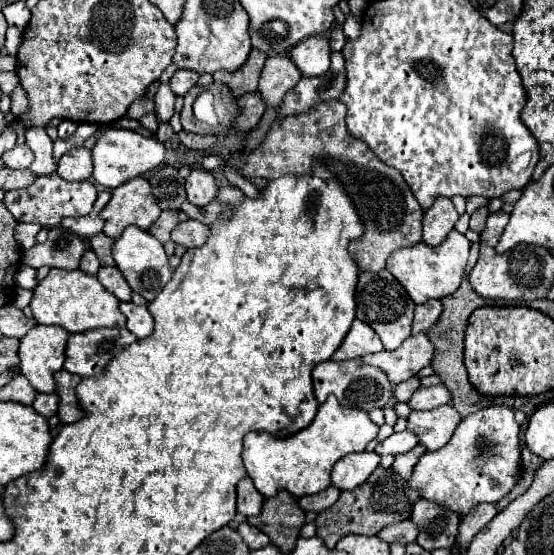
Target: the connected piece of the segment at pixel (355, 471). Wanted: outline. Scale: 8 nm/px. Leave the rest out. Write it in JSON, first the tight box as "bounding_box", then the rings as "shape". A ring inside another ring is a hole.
{"bounding_box":[331,452,381,490],"shape":[[[361,452],[361,454],[347,454],[339,460],[331,472],[331,480],[339,490],[353,490],[363,484],[371,472],[377,468],[381,456],[375,452]]]}

